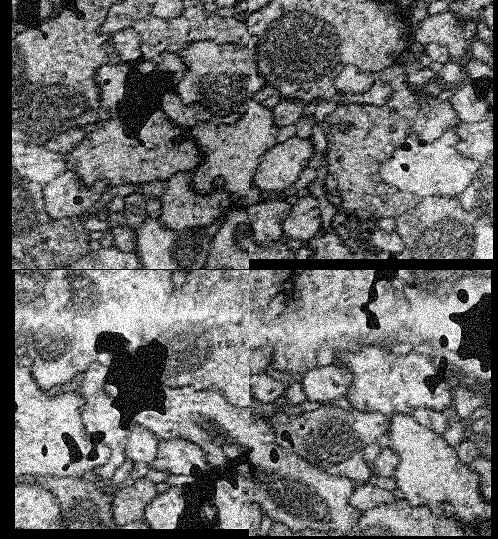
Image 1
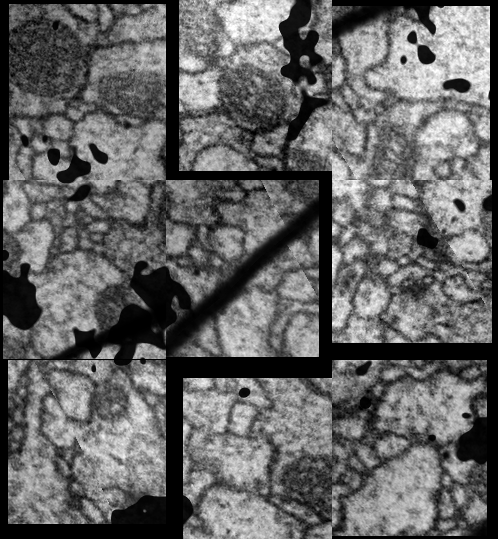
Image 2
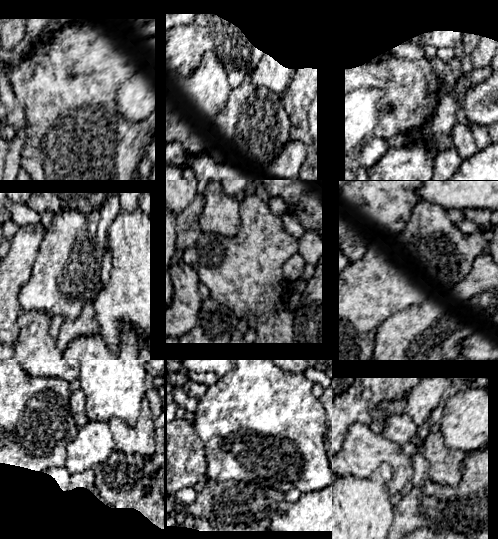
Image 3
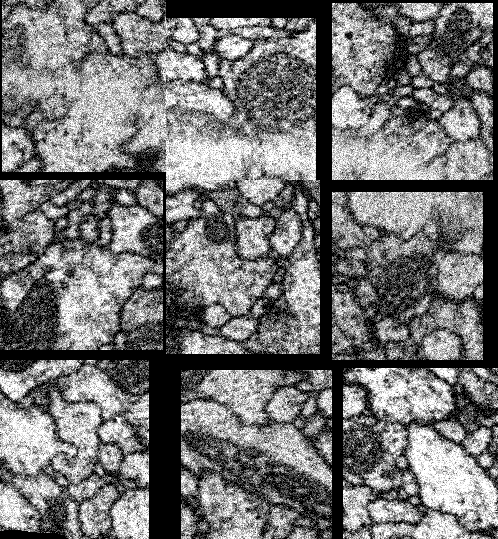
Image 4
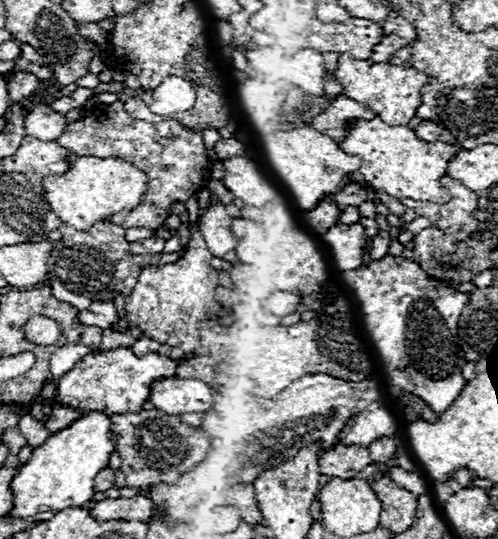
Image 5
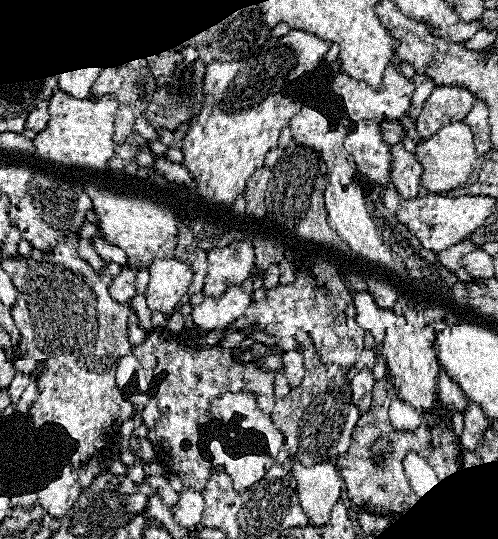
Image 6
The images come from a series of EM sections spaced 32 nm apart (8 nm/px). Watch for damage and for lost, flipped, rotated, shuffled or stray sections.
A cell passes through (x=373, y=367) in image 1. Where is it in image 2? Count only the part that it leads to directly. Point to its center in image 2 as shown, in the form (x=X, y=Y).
(x=443, y=409)

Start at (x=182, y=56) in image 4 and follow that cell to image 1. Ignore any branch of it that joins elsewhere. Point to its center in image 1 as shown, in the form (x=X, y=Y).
(x=167, y=35)

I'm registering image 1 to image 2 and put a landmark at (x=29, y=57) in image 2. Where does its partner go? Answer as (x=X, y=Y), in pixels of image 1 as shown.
(x=311, y=49)

